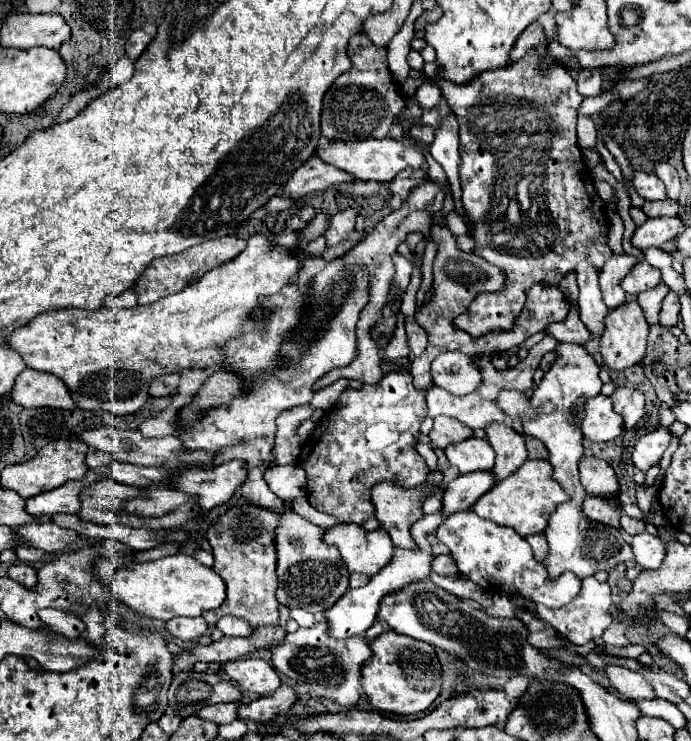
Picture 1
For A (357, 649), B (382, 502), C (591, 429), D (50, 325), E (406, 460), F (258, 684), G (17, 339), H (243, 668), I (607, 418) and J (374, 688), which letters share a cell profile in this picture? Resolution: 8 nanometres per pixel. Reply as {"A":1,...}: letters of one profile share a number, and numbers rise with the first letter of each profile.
{"A":1,"B":2,"C":3,"D":4,"E":5,"F":6,"G":4,"H":6,"I":3,"J":7}

